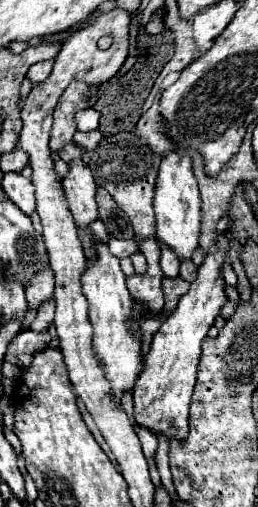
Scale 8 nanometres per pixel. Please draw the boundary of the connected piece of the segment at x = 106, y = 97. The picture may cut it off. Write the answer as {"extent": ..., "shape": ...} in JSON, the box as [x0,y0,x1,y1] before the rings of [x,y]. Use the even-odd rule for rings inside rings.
{"extent":[93,26,173,136],"shape":[[[139,26],[137,32],[137,56],[135,56],[135,64],[129,72],[115,76],[113,80],[109,80],[109,84],[101,86],[101,94],[97,98],[97,102],[93,104],[93,108],[101,114],[101,124],[99,130],[105,136],[117,134],[117,132],[129,132],[135,128],[139,116],[141,116],[141,106],[155,82],[155,78],[159,76],[159,72],[163,70],[163,66],[171,60],[173,56],[173,32],[171,30],[163,30],[161,34],[147,34],[143,30],[143,26]]]}

